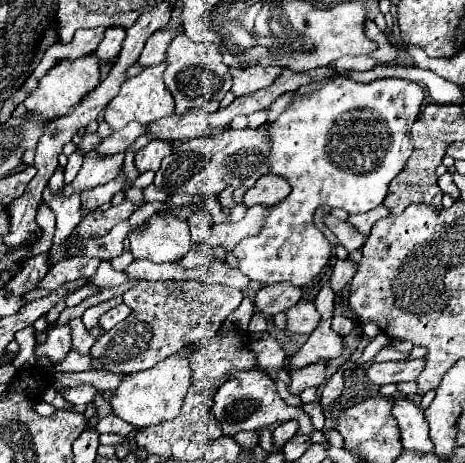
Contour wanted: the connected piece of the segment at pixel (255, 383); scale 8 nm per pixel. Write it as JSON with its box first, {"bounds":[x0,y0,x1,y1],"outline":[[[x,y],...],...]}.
{"bounds":[212,370,325,444],"outline":[[[260,370],[238,372],[234,378],[224,382],[216,392],[216,404],[212,410],[214,410],[216,422],[222,426],[222,436],[234,436],[236,432],[242,432],[242,430],[258,430],[276,422],[296,419],[299,423],[298,434],[309,435],[314,444],[325,442],[322,431],[313,428],[310,417],[299,407],[288,406],[276,392],[274,382]]]}

